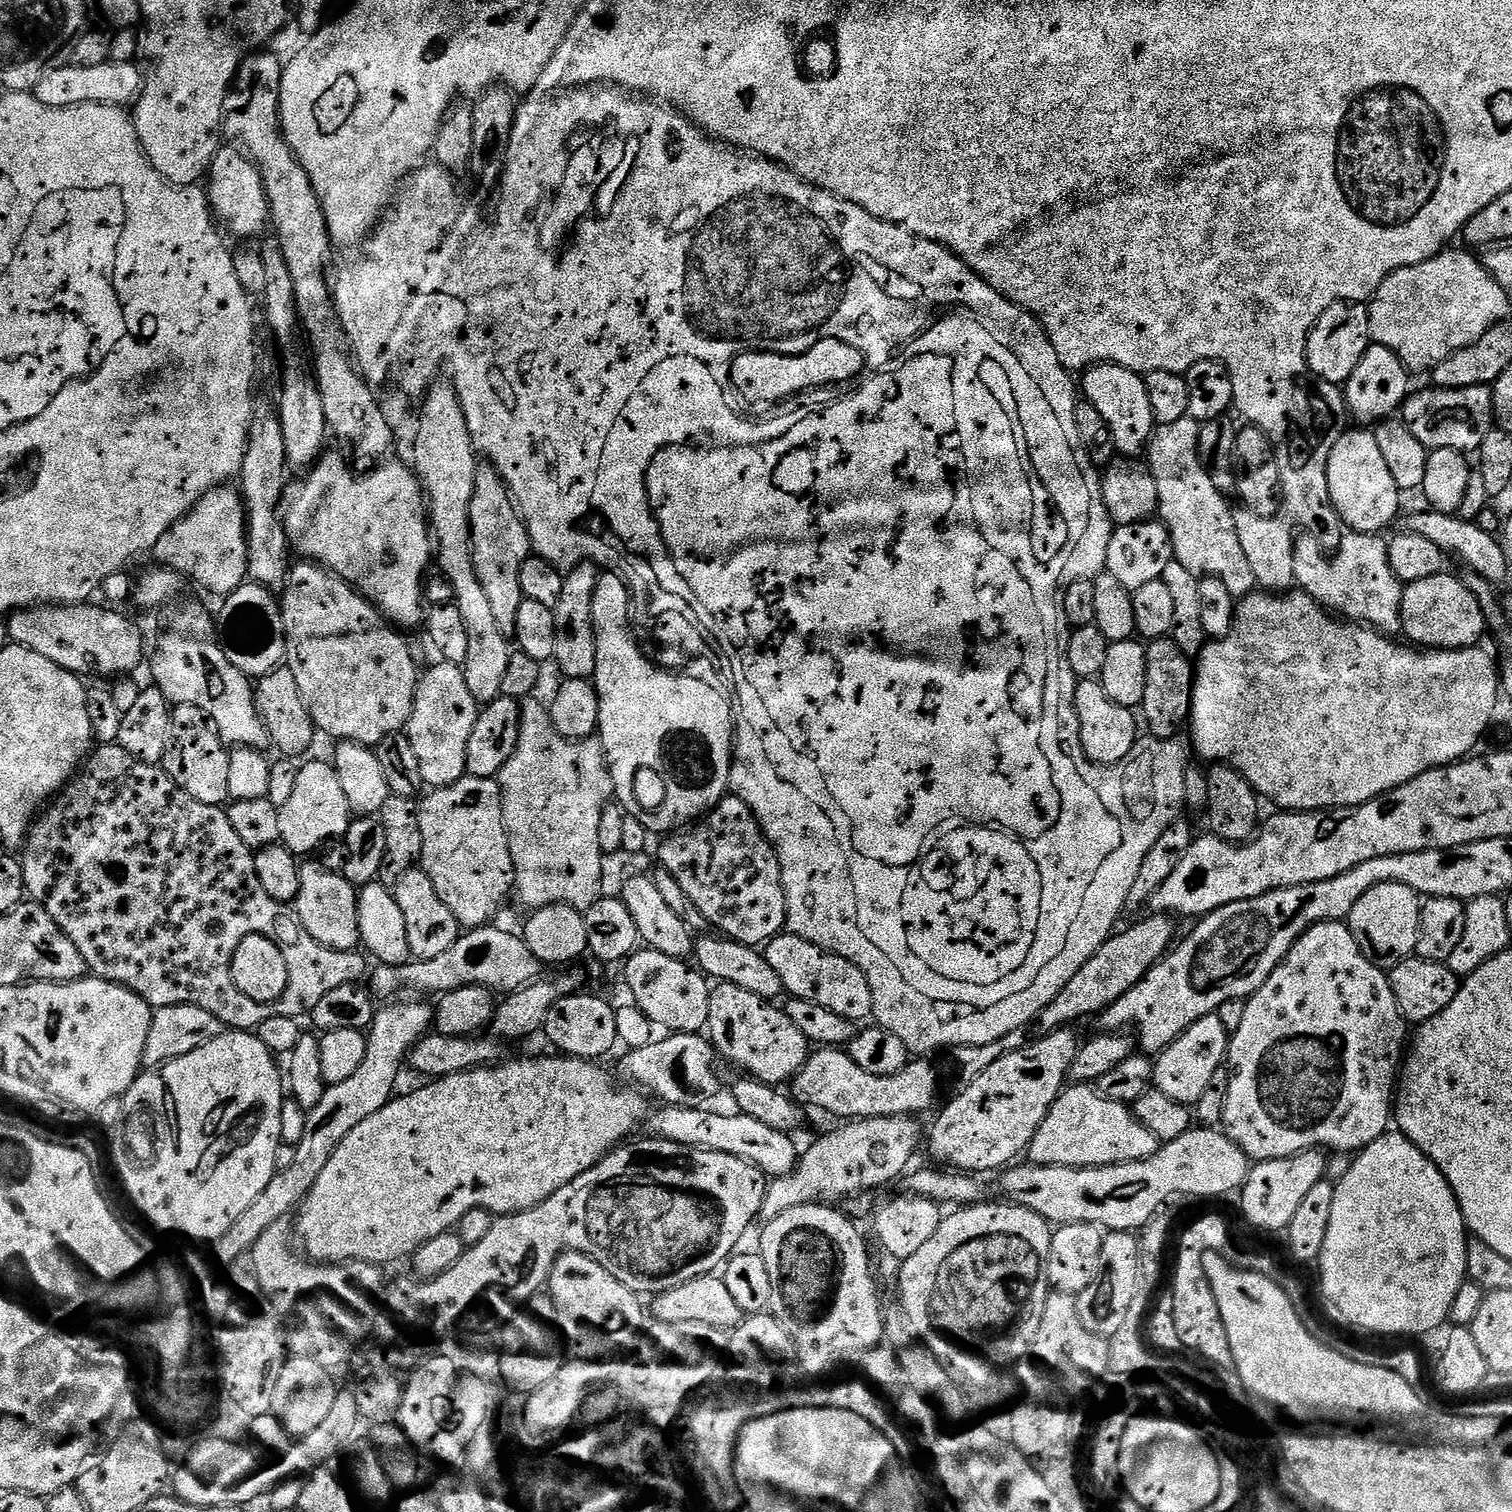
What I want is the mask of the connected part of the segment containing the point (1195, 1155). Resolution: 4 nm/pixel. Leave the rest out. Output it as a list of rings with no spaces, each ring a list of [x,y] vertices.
[[[1193,1126],[1182,1138],[1160,1144],[1148,1160],[1131,1160],[1128,1164],[1107,1164],[1101,1168],[1063,1168],[1024,1162],[1021,1168],[1001,1171],[1000,1192],[1005,1201],[1020,1208],[1034,1210],[1053,1226],[1062,1224],[1097,1224],[1108,1232],[1130,1232],[1143,1229],[1158,1206],[1169,1203],[1171,1196],[1228,1196],[1239,1193],[1248,1180],[1250,1161],[1241,1148],[1223,1131]]]

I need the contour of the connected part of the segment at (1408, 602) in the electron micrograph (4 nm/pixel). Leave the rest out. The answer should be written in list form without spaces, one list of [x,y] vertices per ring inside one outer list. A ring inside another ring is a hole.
[[[1442,571],[1434,578],[1422,578],[1422,582],[1414,582],[1404,589],[1401,606],[1402,632],[1404,636],[1409,636],[1407,639],[1413,645],[1421,649],[1474,648],[1486,636],[1484,615],[1482,606],[1478,606],[1478,598],[1470,594],[1459,575],[1448,575],[1447,571]]]

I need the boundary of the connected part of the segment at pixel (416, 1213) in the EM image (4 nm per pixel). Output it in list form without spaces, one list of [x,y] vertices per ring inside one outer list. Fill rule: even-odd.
[[[551,1054],[540,1056],[537,1060],[508,1060],[497,1062],[487,1067],[470,1069],[468,1072],[454,1073],[440,1079],[428,1082],[425,1088],[416,1088],[409,1096],[397,1095],[378,1114],[370,1114],[366,1122],[358,1122],[346,1138],[334,1150],[330,1162],[326,1162],[326,1170],[318,1174],[318,1182],[308,1191],[308,1197],[298,1209],[300,1228],[298,1224],[298,1240],[306,1253],[307,1259],[318,1264],[346,1264],[360,1260],[366,1266],[384,1266],[395,1260],[407,1261],[416,1255],[416,1251],[430,1238],[438,1238],[438,1234],[451,1232],[460,1223],[460,1219],[470,1210],[484,1208],[497,1217],[513,1216],[515,1212],[525,1212],[536,1208],[546,1198],[550,1198],[562,1186],[574,1182],[582,1173],[590,1171],[596,1163],[609,1152],[621,1147],[629,1139],[628,1136],[640,1123],[647,1121],[649,1097],[635,1087],[619,1088],[612,1081],[612,1076],[599,1063],[591,1060],[577,1060],[574,1056]]]

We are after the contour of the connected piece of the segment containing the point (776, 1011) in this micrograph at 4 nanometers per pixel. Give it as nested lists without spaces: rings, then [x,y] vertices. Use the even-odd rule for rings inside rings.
[[[717,983],[712,988],[707,1035],[712,1047],[732,1064],[745,1068],[754,1080],[773,1086],[787,1085],[802,1070],[810,1055],[808,1039],[790,1022],[783,1007],[771,1000],[758,998],[742,986]]]

